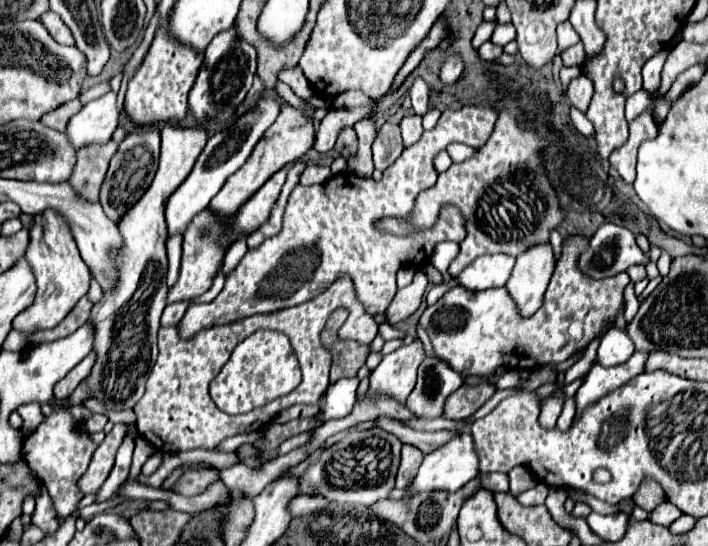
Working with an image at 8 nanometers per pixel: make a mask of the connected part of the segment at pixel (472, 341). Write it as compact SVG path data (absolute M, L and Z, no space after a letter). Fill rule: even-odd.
M570 235L562 241L562 253L554 271L554 277L550 281L550 287L544 297L544 305L530 317L522 317L518 313L518 305L506 291L506 287L494 287L484 291L470 291L462 285L450 287L438 303L424 309L420 317L420 327L426 329L434 355L448 361L454 371L460 375L492 375L498 367L506 369L538 369L542 365L558 365L564 363L570 355L584 349L604 327L606 321L614 321L618 315L618 309L624 301L624 289L630 283L630 277L626 271L606 277L606 279L592 279L590 275L582 273L578 267L578 257L582 251L588 249L588 237L586 235ZM578 325L578 333L572 331L572 327Z

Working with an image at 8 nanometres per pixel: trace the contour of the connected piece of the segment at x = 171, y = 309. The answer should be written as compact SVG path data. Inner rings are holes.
M174 303L174 305L166 305L164 313L162 313L162 327L172 327L182 319L182 313L186 311L188 303Z

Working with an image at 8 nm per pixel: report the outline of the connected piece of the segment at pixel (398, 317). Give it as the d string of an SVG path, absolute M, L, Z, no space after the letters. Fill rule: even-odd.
M416 271L414 275L414 281L404 287L404 289L398 289L394 301L390 303L390 307L386 309L386 321L390 325L398 325L400 321L404 321L408 315L412 315L420 301L422 301L422 295L426 291L426 285L428 285L428 277L426 273L422 271Z

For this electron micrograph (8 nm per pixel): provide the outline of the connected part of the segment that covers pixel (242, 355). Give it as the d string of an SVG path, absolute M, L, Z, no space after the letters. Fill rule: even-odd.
M258 330L235 347L220 375L212 379L210 395L224 413L246 413L290 393L298 387L300 377L298 359L288 337L275 331Z

